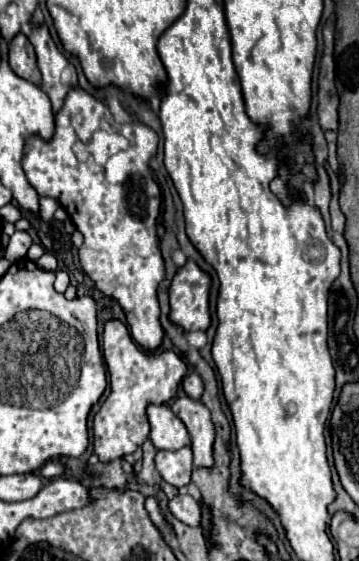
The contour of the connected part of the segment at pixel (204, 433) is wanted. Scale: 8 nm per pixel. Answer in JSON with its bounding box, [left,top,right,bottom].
[171,394,215,466]

